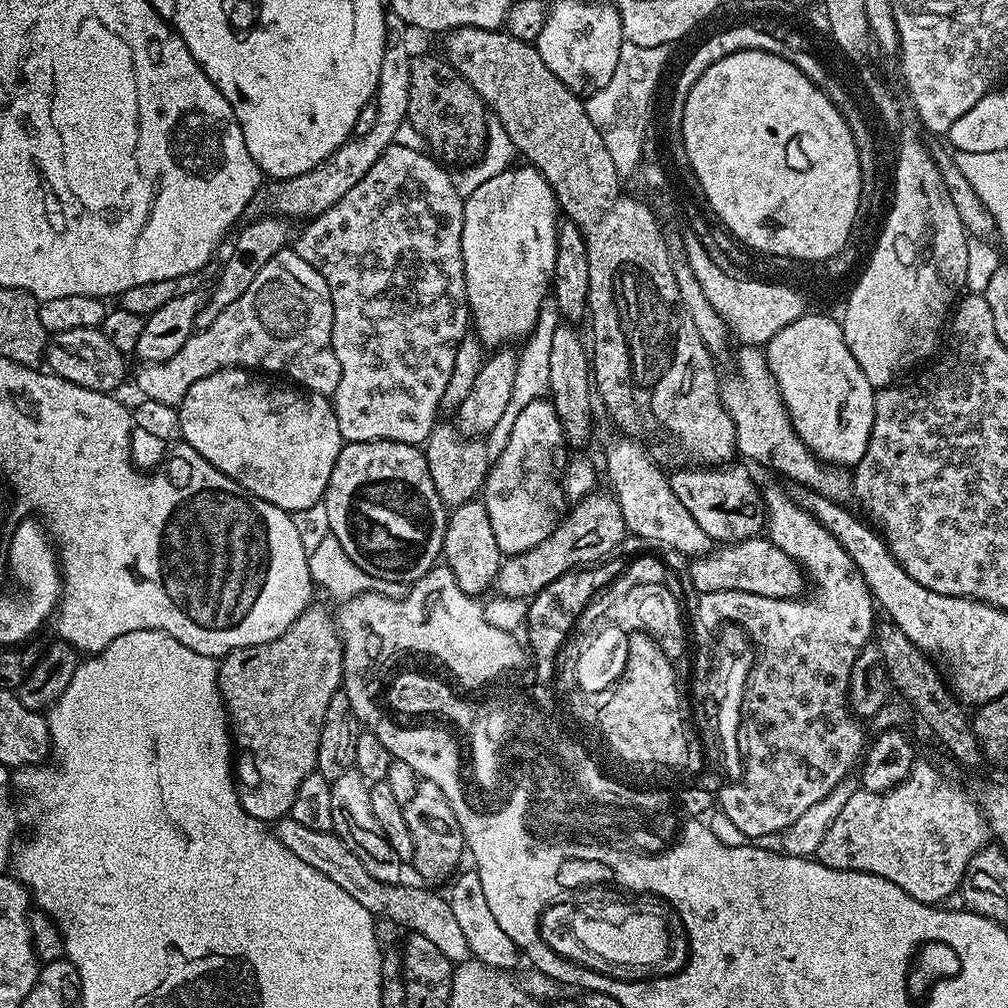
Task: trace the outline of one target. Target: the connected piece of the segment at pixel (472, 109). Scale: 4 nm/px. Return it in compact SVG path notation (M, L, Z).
M413 55L407 121L415 126L425 145L433 153L441 152L436 154L445 161L479 157L487 142L489 117L486 115L486 105L480 95L456 75L447 59L437 56Z

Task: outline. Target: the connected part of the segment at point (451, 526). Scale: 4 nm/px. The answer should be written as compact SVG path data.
M475 498L451 509L448 517L448 529L444 539L442 560L452 571L454 578L458 578L458 586L467 596L480 598L487 588L491 589L496 582L496 575L502 563L502 555L494 538L493 527L483 499Z

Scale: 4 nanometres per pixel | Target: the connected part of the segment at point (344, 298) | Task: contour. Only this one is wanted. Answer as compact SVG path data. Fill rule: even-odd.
M392 143L389 148L370 166L366 178L358 182L330 210L321 216L314 216L303 225L300 237L295 237L294 251L300 255L322 278L326 278L326 286L330 286L332 295L332 345L338 358L338 366L342 366L342 378L338 378L338 390L334 393L334 407L338 418L338 430L346 442L370 442L371 440L389 440L403 444L423 445L438 423L436 411L441 411L440 399L446 390L446 382L450 382L450 370L454 370L454 350L458 350L458 342L469 335L470 313L466 298L466 274L462 262L462 222L464 221L465 197L458 187L457 181L443 168L439 159L433 158L427 151L411 149Z

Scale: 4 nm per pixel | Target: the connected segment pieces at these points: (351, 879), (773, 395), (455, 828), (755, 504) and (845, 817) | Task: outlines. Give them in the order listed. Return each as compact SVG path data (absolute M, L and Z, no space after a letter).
M291 818L275 821L274 831L278 842L282 842L282 846L286 846L286 850L290 850L294 858L302 858L306 866L314 866L314 870L326 874L330 882L342 886L342 890L346 890L350 898L362 902L366 910L370 910L377 917L388 915L394 923L430 938L430 942L434 942L434 946L438 946L438 950L442 950L442 954L446 954L450 961L469 959L468 943L454 919L454 910L450 910L447 899L443 895L440 897L436 890L428 886L411 888L407 882L378 882L378 878L374 878L374 874L370 874L370 870L366 870L366 866L362 866L358 858L354 858L354 850L350 850L350 846L346 846L346 842L342 842L342 838L338 838L333 831L309 830L302 826L302 822L294 822Z
M744 346L735 353L736 376L732 376L728 381L724 380L720 385L720 400L724 404L724 409L730 414L730 418L736 427L736 451L745 461L753 460L756 464L761 464L764 468L769 468L772 472L777 472L780 476L785 476L788 480L793 480L796 486L808 488L812 492L822 494L822 498L830 498L836 504L847 505L848 499L853 499L852 472L847 467L837 466L819 460L812 451L802 442L802 438L794 430L792 420L788 417L788 411L784 405L782 394L778 390L776 380L772 372L768 369L768 357L759 347Z
M420 779L418 790L414 790L414 798L410 798L410 802L404 804L404 813L406 826L410 826L410 838L414 838L414 858L410 861L411 867L416 867L417 874L424 879L421 881L429 885L436 886L439 880L447 881L461 867L460 859L463 856L465 859L466 845L462 826L446 794L442 794L441 788L435 782Z
M737 462L723 466L684 466L684 469L669 475L671 489L677 495L682 506L690 512L694 522L705 530L709 541L725 544L735 543L738 540L748 539L757 536L766 524L766 514L763 510L763 501L760 488L754 484L748 467L745 463Z
M917 759L908 772L907 780L903 780L901 784L895 784L893 788L887 788L884 792L870 792L867 790L856 792L854 798L850 798L850 802L846 802L846 806L842 806L842 812L830 822L829 829L826 830L826 836L822 838L822 844L818 846L815 859L834 870L869 872L878 878L886 878L886 882L894 882L894 886L902 886L902 890L906 890L906 894L910 894L910 898L918 898L918 902L923 904L939 905L941 902L947 901L944 900L947 896L954 895L955 897L957 895L966 874L967 866L970 865L970 860L989 843L989 840L988 823L984 821L984 814L980 811L980 805L974 799L973 793L971 796L958 781L951 780L944 772L939 772L930 761Z

